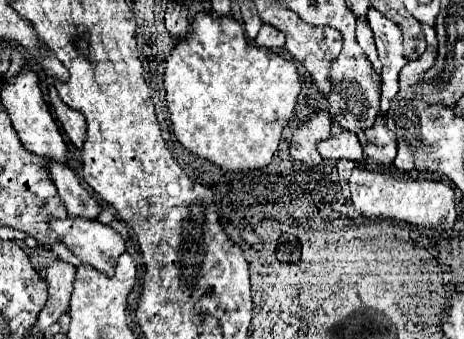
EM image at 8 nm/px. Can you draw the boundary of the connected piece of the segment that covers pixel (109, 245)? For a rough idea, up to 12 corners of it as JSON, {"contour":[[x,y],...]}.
{"contour":[[52,217],[82,263],[114,271],[124,239],[98,219]]}

